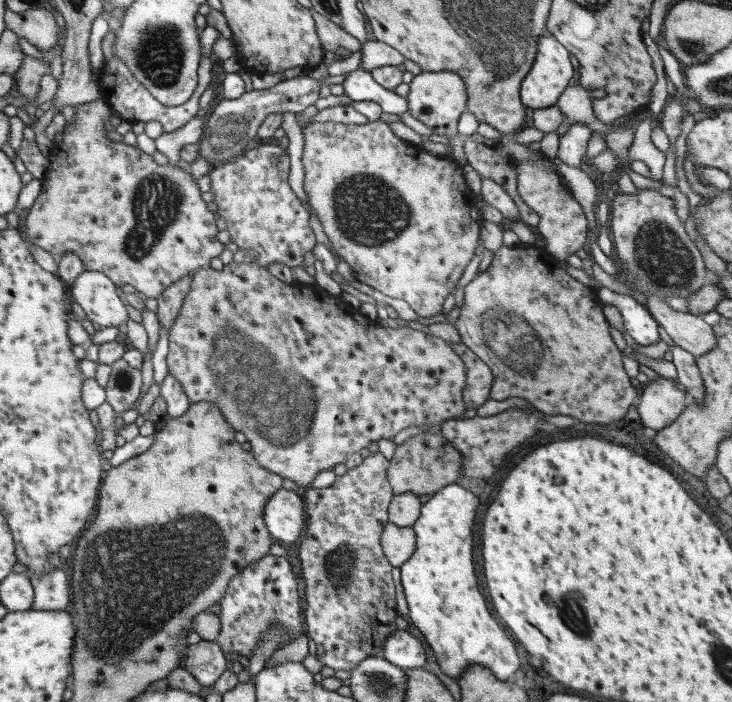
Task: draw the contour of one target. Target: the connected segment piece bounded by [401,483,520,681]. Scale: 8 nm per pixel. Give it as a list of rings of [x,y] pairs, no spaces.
[[[457,483],[447,484],[421,507],[418,521],[412,526],[417,545],[412,557],[401,567],[401,584],[407,598],[412,624],[425,636],[440,668],[454,680],[468,668],[482,665],[489,668],[498,680],[507,681],[518,668],[520,660],[516,646],[504,628],[494,620],[486,600],[478,589],[472,554],[472,526],[476,518],[479,498]]]

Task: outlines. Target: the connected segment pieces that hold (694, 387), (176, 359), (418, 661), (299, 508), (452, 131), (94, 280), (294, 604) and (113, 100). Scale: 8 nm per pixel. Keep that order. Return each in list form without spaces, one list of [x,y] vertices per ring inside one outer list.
[[[674,344],[671,350],[673,352],[672,362],[678,373],[678,382],[686,388],[689,398],[695,402],[701,402],[705,399],[705,386],[695,356],[685,352],[677,344]]]
[[[232,261],[224,265],[222,270],[207,267],[195,271],[191,278],[189,294],[183,301],[180,312],[168,333],[167,367],[183,386],[191,404],[202,401],[216,403],[232,428],[245,434],[252,446],[250,452],[260,466],[274,474],[279,474],[283,479],[293,480],[298,487],[307,490],[319,472],[331,470],[336,464],[345,463],[352,454],[366,453],[372,442],[382,440],[382,438],[393,440],[398,432],[410,426],[424,426],[424,424],[431,426],[448,419],[456,419],[467,410],[462,397],[462,390],[467,379],[466,365],[448,341],[410,327],[391,328],[378,324],[366,317],[358,308],[352,307],[339,297],[329,295],[318,285],[314,283],[288,285],[256,262],[236,263]]]
[[[406,630],[390,633],[380,652],[388,662],[401,669],[425,667],[426,654],[420,641]]]
[[[280,489],[264,507],[264,524],[274,538],[292,544],[306,528],[304,500],[297,493]]]
[[[422,72],[409,84],[410,92],[407,96],[409,112],[432,129],[434,134],[440,134],[448,137],[459,138],[455,140],[453,145],[456,149],[451,156],[451,160],[456,161],[460,166],[467,164],[465,154],[461,152],[462,135],[456,129],[460,114],[467,109],[467,92],[464,86],[464,80],[454,72]]]
[[[85,270],[67,289],[70,299],[84,310],[92,323],[124,327],[129,319],[115,284],[103,272]]]
[[[267,555],[248,564],[246,569],[232,577],[219,603],[222,628],[215,641],[227,656],[233,653],[251,656],[259,647],[259,642],[265,636],[264,631],[268,631],[270,623],[278,623],[286,631],[285,644],[306,635],[298,582],[286,556]]]
[[[113,54],[111,60],[104,62],[103,68],[100,68],[100,76],[96,82],[101,97],[111,106],[113,112],[118,112],[121,118],[129,121],[130,123],[135,122],[150,122],[150,120],[156,120],[163,126],[164,133],[178,131],[182,128],[191,118],[196,117],[197,112],[201,109],[200,107],[200,96],[204,94],[204,91],[212,85],[212,60],[210,56],[206,57],[200,54],[200,62],[197,71],[197,86],[196,91],[192,94],[184,104],[180,106],[168,106],[162,104],[155,99],[154,96],[144,88],[144,85],[132,75],[132,71],[127,67],[124,61],[120,60],[120,57],[116,57]]]

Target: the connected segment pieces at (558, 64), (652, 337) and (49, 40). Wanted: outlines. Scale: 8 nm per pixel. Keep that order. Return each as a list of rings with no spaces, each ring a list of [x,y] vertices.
[[[546,34],[538,40],[537,54],[530,72],[520,86],[521,102],[532,109],[554,106],[560,94],[568,88],[570,80],[574,78],[574,66],[570,62],[570,53],[552,35]]]
[[[606,288],[598,291],[602,304],[616,306],[622,314],[624,326],[639,345],[649,345],[660,340],[658,323],[645,305],[633,296],[616,294]]]
[[[40,8],[16,13],[7,9],[4,21],[6,30],[15,32],[19,38],[26,39],[42,52],[54,48],[59,40],[54,11]]]

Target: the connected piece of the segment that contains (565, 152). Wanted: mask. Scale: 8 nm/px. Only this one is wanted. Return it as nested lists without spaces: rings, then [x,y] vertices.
[[[572,123],[560,135],[558,155],[560,162],[576,168],[584,168],[584,158],[593,130],[586,123]]]

